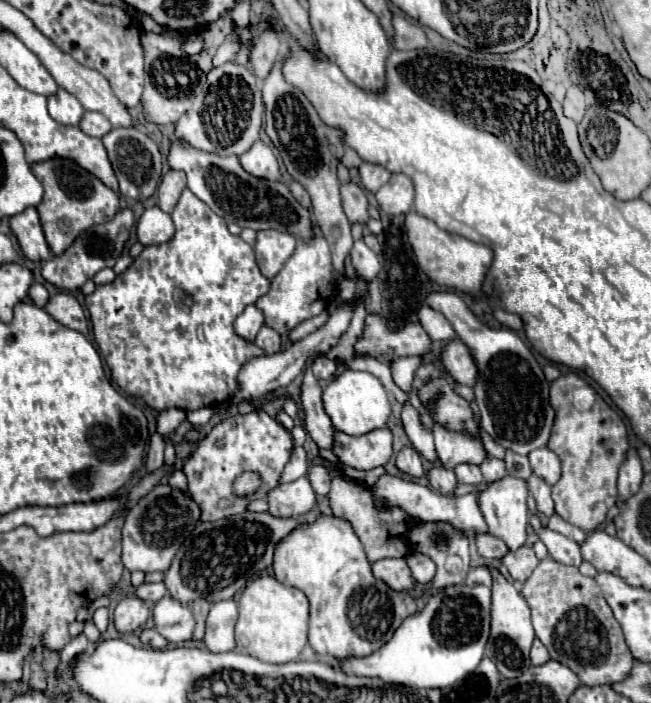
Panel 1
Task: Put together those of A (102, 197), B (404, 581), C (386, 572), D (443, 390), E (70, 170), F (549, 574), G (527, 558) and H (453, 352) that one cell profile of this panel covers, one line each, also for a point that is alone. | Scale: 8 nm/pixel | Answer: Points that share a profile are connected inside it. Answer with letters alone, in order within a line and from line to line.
A E
B C
D
F
G
H

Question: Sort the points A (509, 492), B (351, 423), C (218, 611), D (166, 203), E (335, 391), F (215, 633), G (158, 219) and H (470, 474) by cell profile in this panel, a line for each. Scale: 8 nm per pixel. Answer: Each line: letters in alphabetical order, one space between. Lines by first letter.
A
B E
C F
D
G
H

